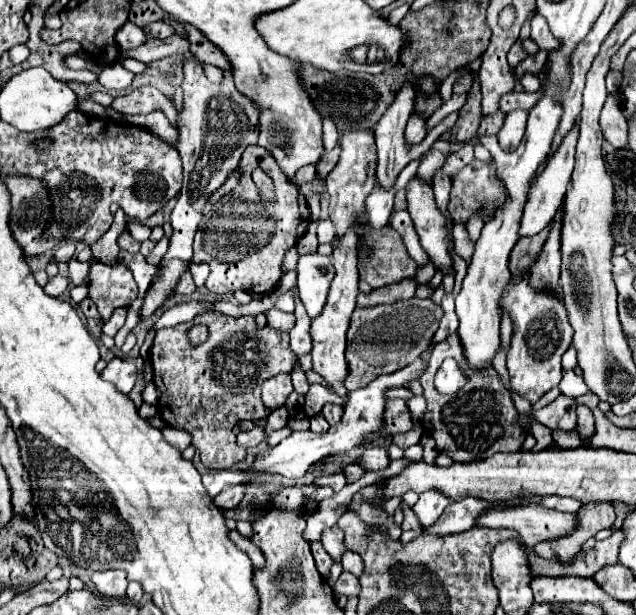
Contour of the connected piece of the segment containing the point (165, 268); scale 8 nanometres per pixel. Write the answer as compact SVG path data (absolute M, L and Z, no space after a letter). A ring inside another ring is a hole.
M185 62L185 78L183 78L185 104L179 112L179 142L175 148L183 160L183 188L179 192L177 204L171 212L173 234L169 240L169 250L157 266L157 274L153 276L151 286L143 296L143 306L139 310L141 322L155 316L155 312L169 300L175 292L181 274L189 268L193 256L193 238L197 234L197 226L203 218L203 208L209 204L209 196L225 184L233 170L237 170L241 154L247 146L257 144L259 138L259 108L243 96L235 84L231 72L225 72L223 84L209 84L205 80L203 68L197 62Z

